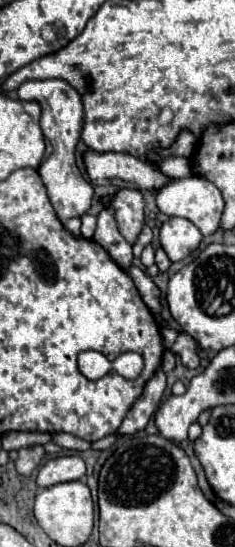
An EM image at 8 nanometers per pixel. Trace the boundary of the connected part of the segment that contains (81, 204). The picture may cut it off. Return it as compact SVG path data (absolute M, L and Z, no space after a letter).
M29 79L17 89L17 95L23 101L37 101L41 105L41 129L51 141L53 151L49 159L39 167L39 175L43 179L43 185L47 187L47 195L57 217L61 219L61 223L67 223L71 217L85 215L93 201L93 185L83 179L75 163L75 147L81 139L83 129L81 95L63 79Z

